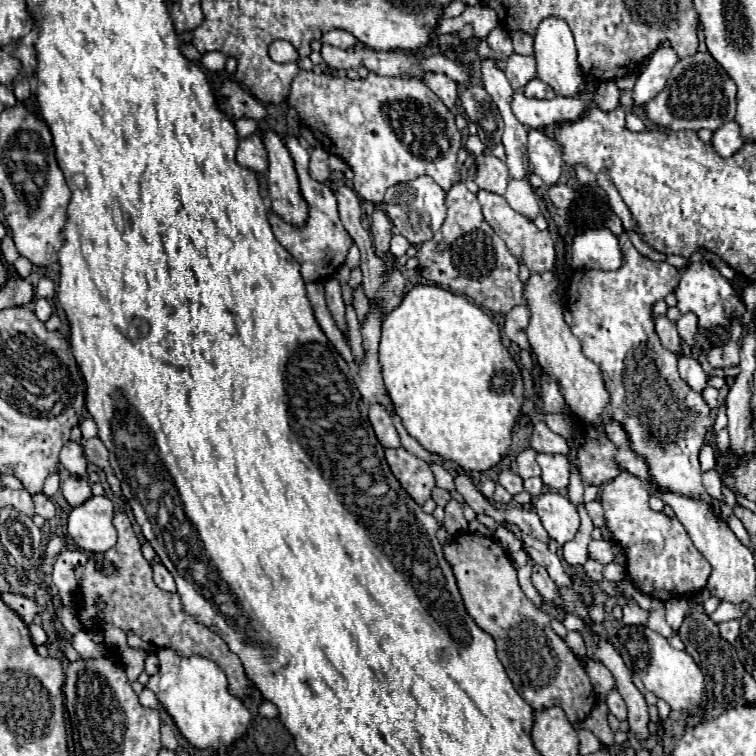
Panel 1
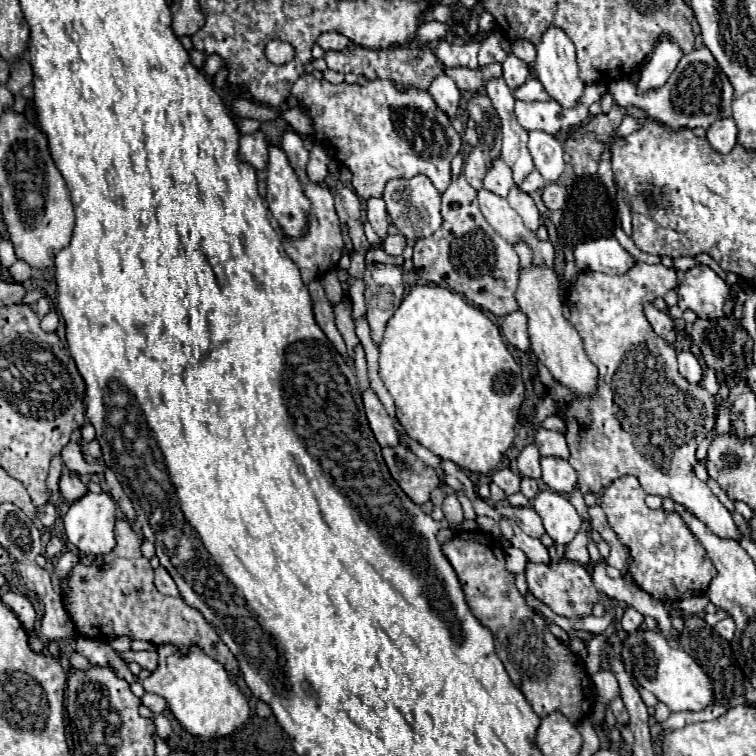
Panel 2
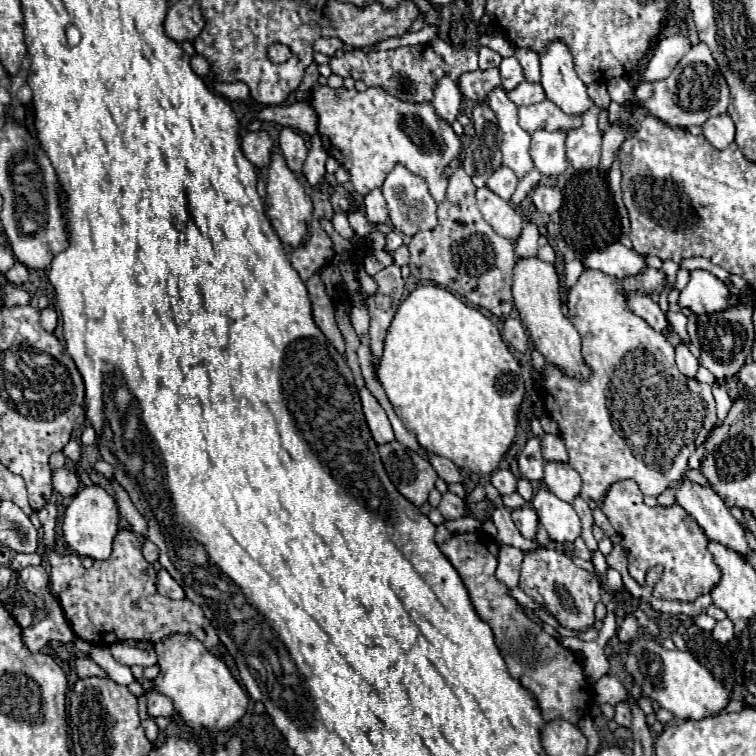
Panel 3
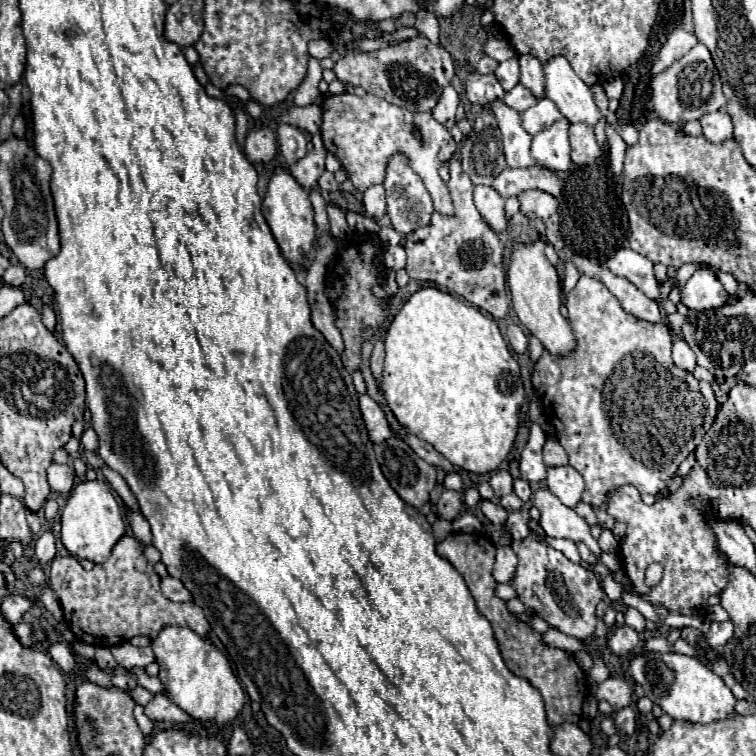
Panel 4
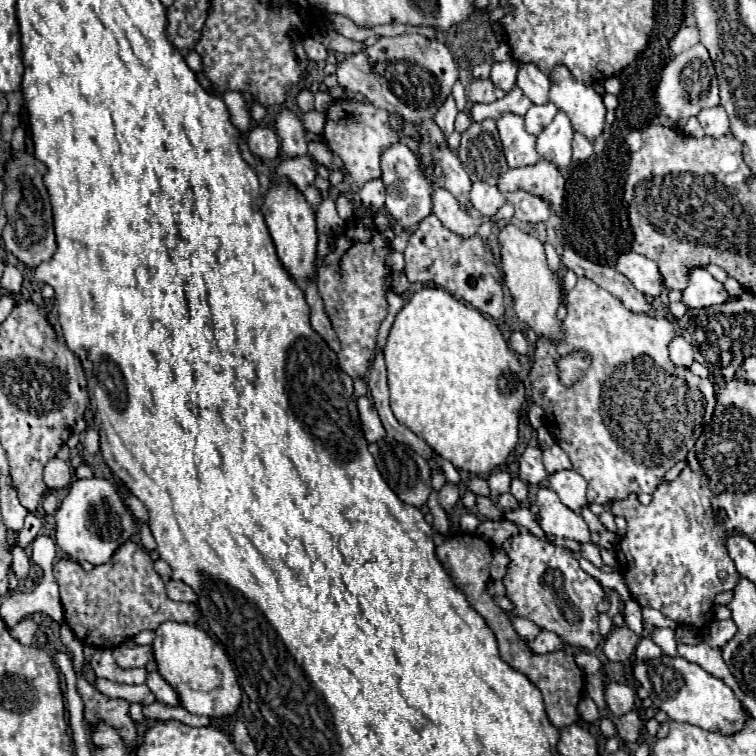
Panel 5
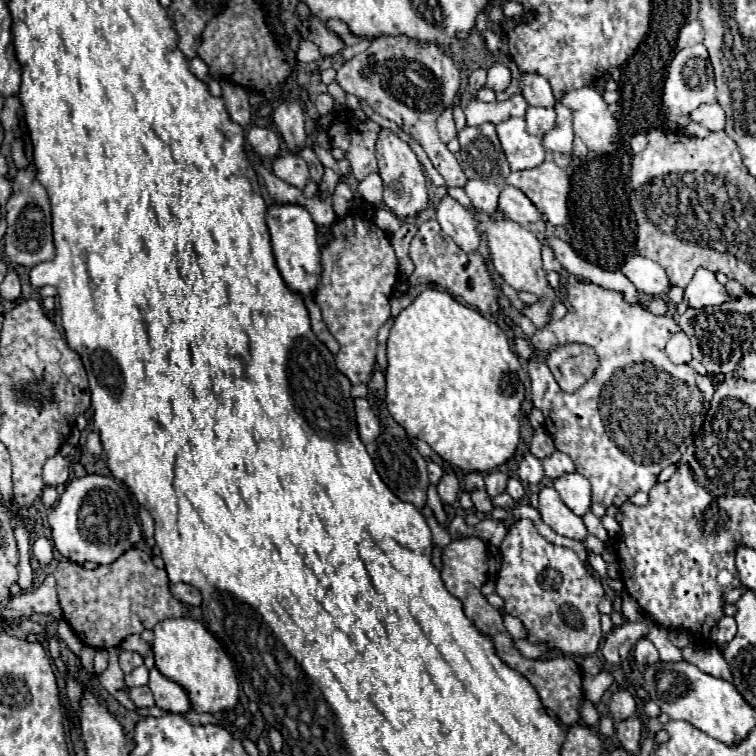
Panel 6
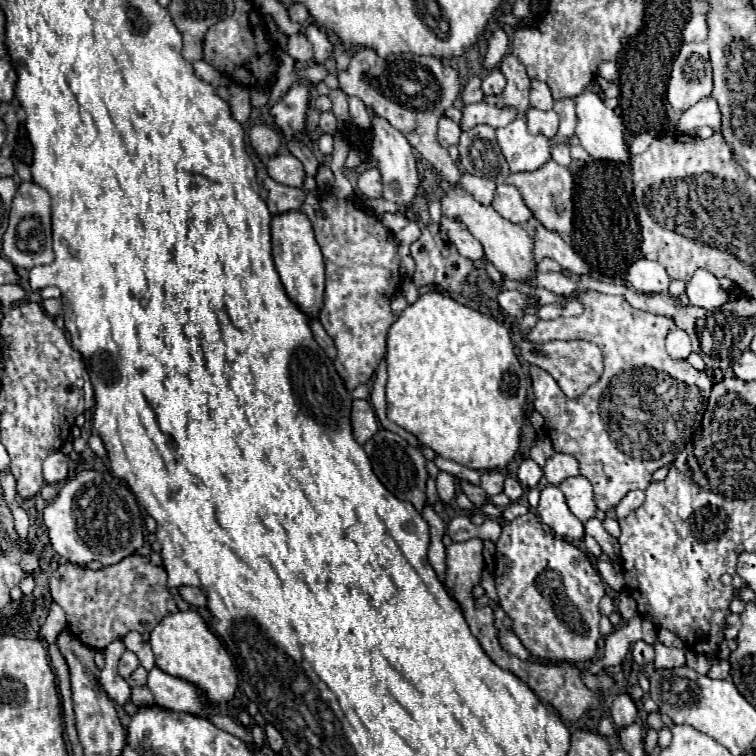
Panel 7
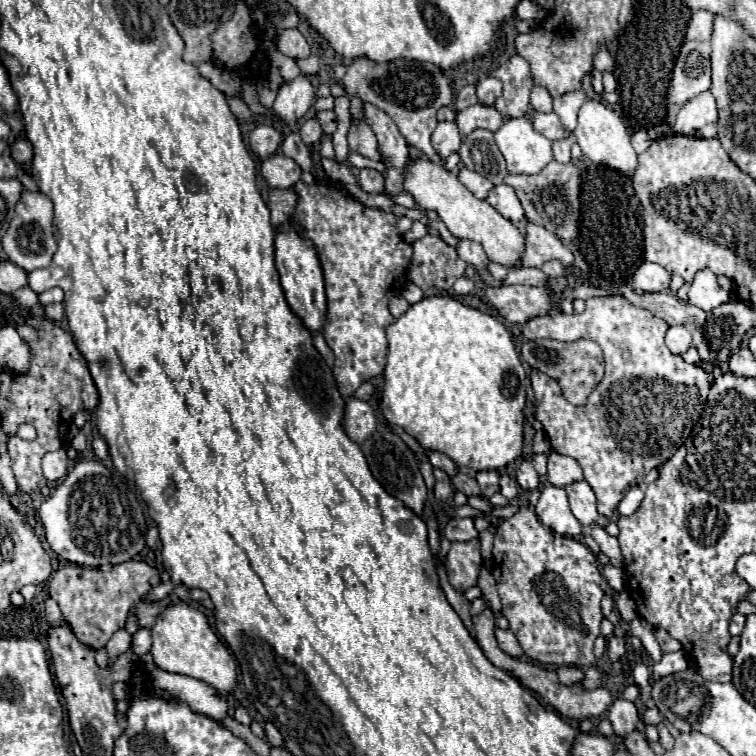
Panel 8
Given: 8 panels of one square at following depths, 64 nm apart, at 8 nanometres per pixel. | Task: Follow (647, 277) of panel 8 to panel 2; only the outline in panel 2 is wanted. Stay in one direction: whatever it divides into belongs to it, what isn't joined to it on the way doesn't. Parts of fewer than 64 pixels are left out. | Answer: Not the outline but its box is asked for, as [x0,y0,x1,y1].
[574,236,634,274]

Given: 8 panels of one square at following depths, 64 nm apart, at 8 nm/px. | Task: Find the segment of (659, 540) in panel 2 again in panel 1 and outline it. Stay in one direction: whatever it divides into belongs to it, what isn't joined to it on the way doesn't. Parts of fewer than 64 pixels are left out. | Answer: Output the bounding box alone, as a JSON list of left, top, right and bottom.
[600,472,712,602]

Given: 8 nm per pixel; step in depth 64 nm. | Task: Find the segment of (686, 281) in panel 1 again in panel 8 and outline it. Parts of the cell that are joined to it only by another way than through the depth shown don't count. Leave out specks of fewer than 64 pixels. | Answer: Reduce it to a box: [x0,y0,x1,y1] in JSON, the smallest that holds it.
[688,270,730,312]

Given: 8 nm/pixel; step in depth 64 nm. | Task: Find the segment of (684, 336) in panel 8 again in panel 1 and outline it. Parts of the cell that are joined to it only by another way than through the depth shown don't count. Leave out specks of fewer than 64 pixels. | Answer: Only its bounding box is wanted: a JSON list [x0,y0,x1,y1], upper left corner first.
[678,356,706,392]

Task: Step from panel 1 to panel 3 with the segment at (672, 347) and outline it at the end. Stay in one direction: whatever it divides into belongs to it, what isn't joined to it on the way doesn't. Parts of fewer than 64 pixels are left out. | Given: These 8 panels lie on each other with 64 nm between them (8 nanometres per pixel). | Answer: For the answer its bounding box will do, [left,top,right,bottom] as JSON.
[628,294,668,334]

